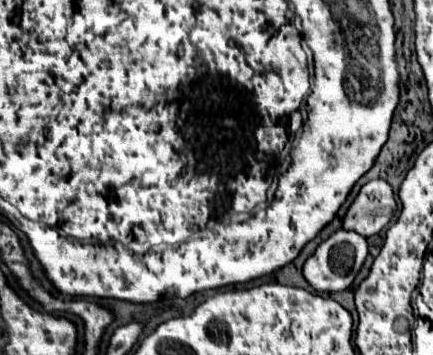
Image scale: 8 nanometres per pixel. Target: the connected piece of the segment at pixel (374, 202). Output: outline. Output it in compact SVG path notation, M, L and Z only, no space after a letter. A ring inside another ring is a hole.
M377 178L361 188L343 218L343 228L355 230L361 236L369 238L383 226L387 226L395 212L397 200L393 194L393 186L387 180Z

